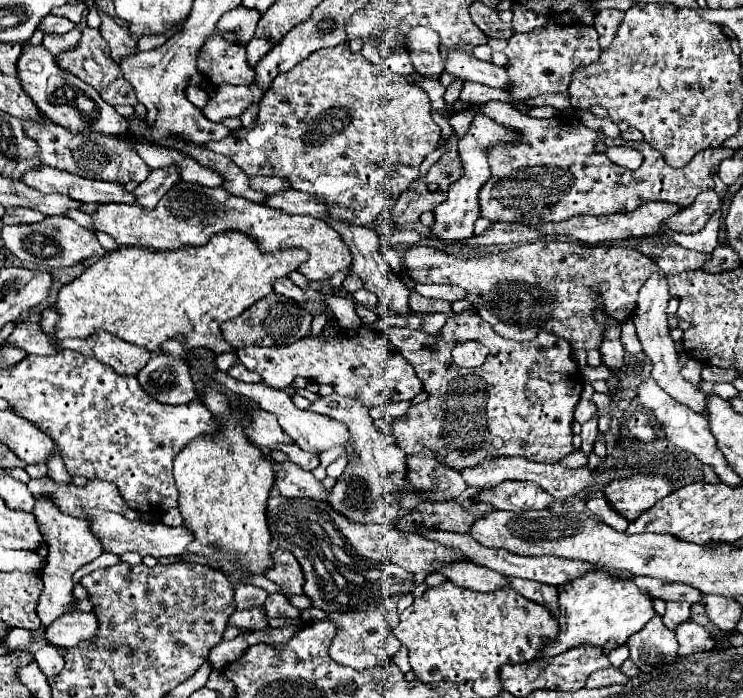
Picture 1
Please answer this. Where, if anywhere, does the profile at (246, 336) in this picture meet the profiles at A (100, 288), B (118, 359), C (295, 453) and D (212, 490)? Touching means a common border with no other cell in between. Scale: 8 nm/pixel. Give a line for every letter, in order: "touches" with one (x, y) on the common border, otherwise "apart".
A: touches (237, 316)
B: apart
C: apart
D: apart

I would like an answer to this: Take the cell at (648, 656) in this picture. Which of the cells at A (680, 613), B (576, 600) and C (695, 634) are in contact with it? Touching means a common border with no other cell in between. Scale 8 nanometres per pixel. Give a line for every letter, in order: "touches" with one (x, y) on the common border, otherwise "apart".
A: touches (665, 626)
B: touches (641, 628)
C: touches (677, 643)

